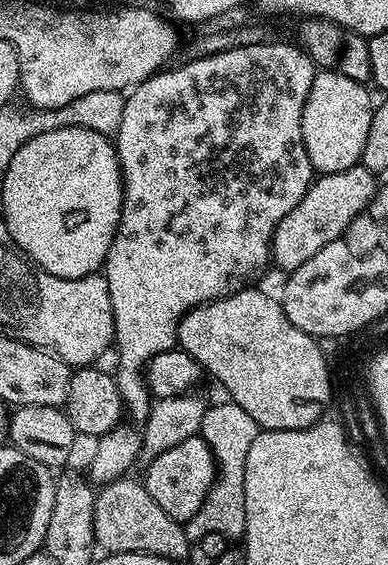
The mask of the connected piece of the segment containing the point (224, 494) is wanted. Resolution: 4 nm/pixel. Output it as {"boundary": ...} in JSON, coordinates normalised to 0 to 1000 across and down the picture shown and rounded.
{"boundary":[[[603,712],[582,713],[546,713],[513,756],[513,770],[539,789],[559,823],[559,834],[554,851],[544,857],[518,903],[508,903],[508,910],[497,910],[497,917],[477,924],[482,952],[492,959],[510,959],[518,952],[528,952],[528,945],[570,945],[588,959],[606,959],[637,938],[631,811],[642,811],[642,796],[652,791],[652,782],[662,782],[673,759],[662,747],[652,747],[652,740],[642,740],[637,727],[621,726],[621,719],[611,719]]]}

